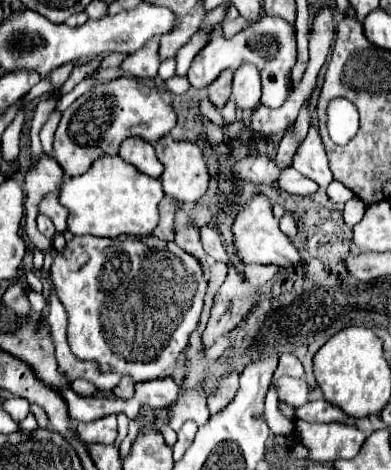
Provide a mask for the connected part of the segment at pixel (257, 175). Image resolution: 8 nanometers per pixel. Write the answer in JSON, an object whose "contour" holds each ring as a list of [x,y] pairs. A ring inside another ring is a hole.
{"contour":[[[248,156],[232,168],[236,176],[250,178],[254,184],[266,184],[272,188],[278,188],[278,178],[282,170],[276,166],[276,162],[268,156]]]}

